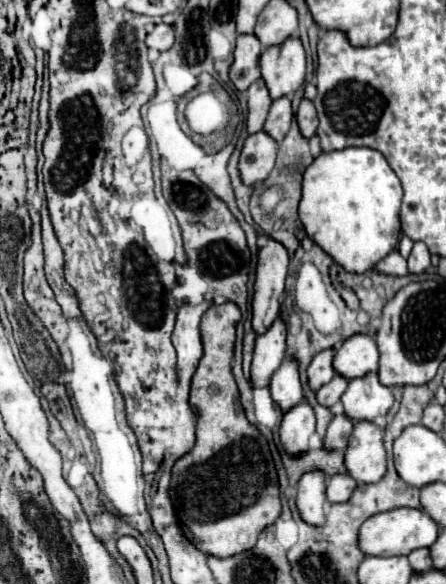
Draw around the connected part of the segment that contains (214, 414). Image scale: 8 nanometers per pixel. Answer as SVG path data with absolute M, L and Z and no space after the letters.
M234 303L210 305L202 315L204 355L192 377L190 405L198 413L196 443L172 467L170 499L186 537L202 553L232 557L256 545L264 527L280 517L278 477L262 433L248 423L232 375L232 353L240 311Z

